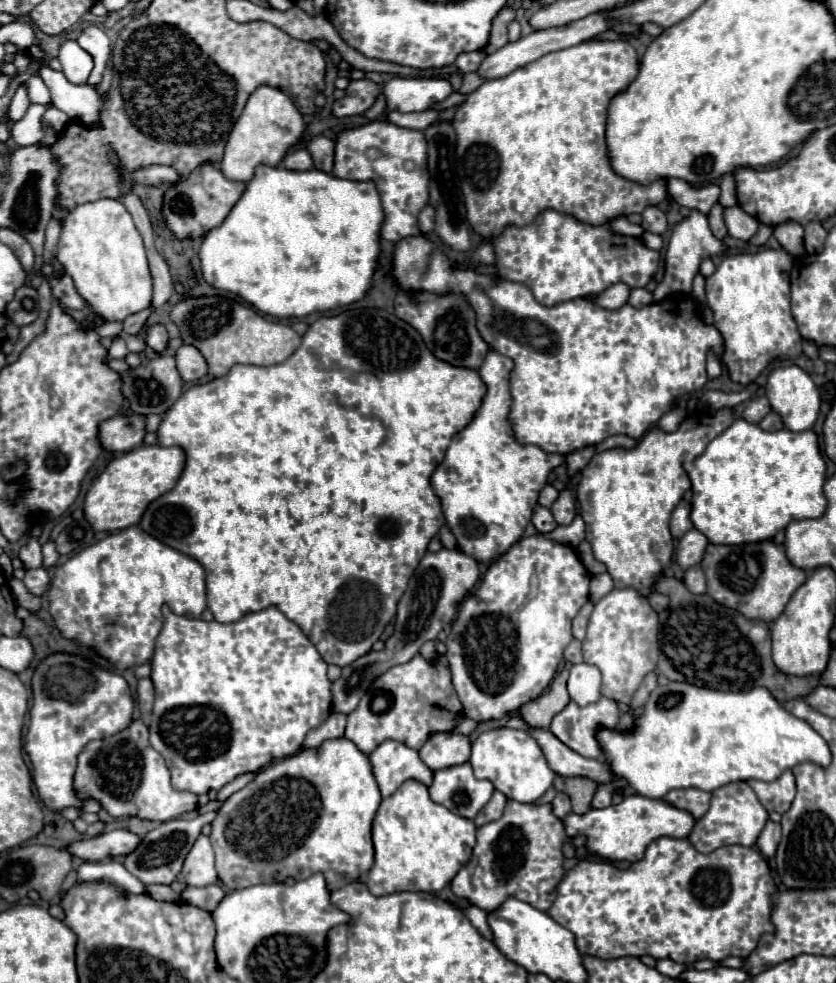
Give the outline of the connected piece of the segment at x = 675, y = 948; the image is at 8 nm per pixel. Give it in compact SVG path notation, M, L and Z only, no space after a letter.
M659 837L647 847L645 857L625 871L605 861L579 861L557 885L555 901L547 913L575 935L575 945L581 955L599 959L651 955L655 959L671 957L677 963L701 959L721 961L725 957L747 957L757 947L759 937L773 931L769 917L771 895L775 891L777 885L767 859L755 847L729 845L703 855L689 839Z

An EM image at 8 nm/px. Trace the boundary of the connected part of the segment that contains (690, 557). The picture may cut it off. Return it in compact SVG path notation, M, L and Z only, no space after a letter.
M697 529L687 531L677 543L677 563L681 565L681 569L685 571L685 569L701 563L707 545L709 545L709 539L701 531L697 531Z

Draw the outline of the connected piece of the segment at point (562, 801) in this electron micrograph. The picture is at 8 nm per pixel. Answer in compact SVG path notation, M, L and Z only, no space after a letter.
M557 793L555 799L551 801L553 803L553 809L555 809L555 815L559 819L563 819L569 811L571 811L571 799L565 795L565 793Z

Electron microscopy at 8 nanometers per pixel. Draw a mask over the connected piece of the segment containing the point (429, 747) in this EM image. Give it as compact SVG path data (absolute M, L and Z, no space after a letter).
M437 733L419 751L431 771L461 765L469 761L471 741L463 733Z

